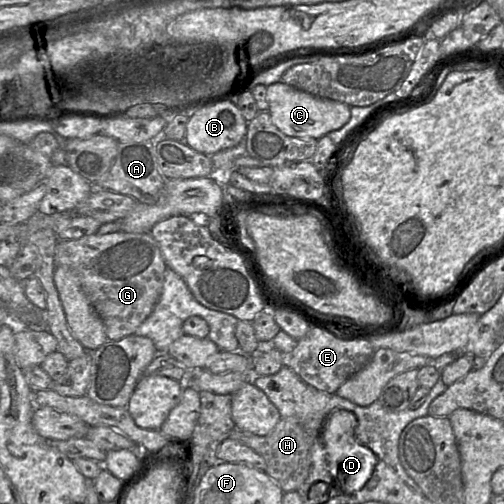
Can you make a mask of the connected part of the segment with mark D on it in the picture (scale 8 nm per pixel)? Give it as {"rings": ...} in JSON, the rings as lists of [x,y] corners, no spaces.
{"rings":[[[345,409],[332,411],[322,426],[322,442],[326,450],[329,472],[342,492],[361,489],[372,476],[376,465],[374,452],[355,439],[354,431],[356,426],[356,416]]]}

